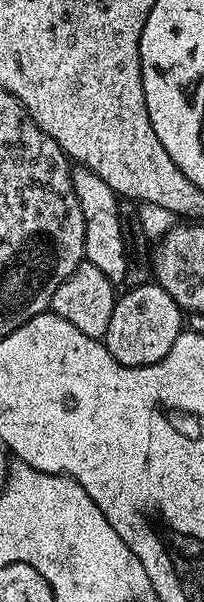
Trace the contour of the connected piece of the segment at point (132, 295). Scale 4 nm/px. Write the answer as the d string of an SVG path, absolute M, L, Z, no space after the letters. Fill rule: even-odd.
M150 283L134 289L126 288L125 294L113 302L111 323L107 323L104 343L113 358L127 367L154 365L171 351L175 339L183 332L181 317L183 310L175 303L171 295L159 284Z

